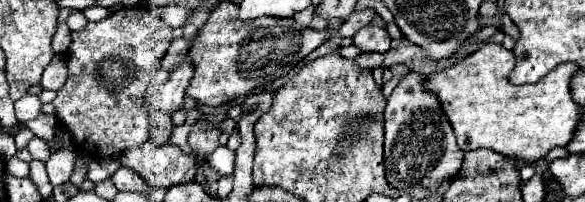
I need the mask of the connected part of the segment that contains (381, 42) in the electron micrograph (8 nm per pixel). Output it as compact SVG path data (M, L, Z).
M365 26L353 36L353 44L359 46L363 52L387 52L391 46L391 36L385 26Z

